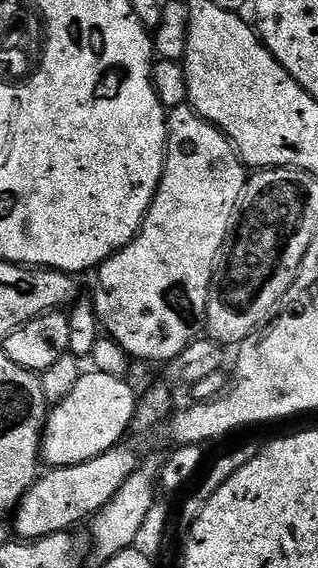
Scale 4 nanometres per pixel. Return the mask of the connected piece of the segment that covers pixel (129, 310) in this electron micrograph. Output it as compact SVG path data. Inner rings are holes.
M189 104L173 107L169 111L166 120L166 163L162 169L162 179L158 185L156 196L144 216L138 235L124 248L120 248L120 252L113 254L103 266L98 267L93 275L93 278L95 278L92 299L95 315L98 318L101 329L114 341L118 342L120 348L125 354L130 355L131 359L138 360L138 358L143 358L146 362L165 364L171 362L176 356L180 356L180 352L184 352L184 348L188 348L188 344L192 344L199 337L206 321L210 286L214 283L214 267L217 266L218 255L222 253L222 248L226 245L232 233L232 223L238 209L238 201L242 195L242 190L246 186L247 177L247 167L242 159L238 157L238 152L234 149L234 145L211 122L201 118Z

